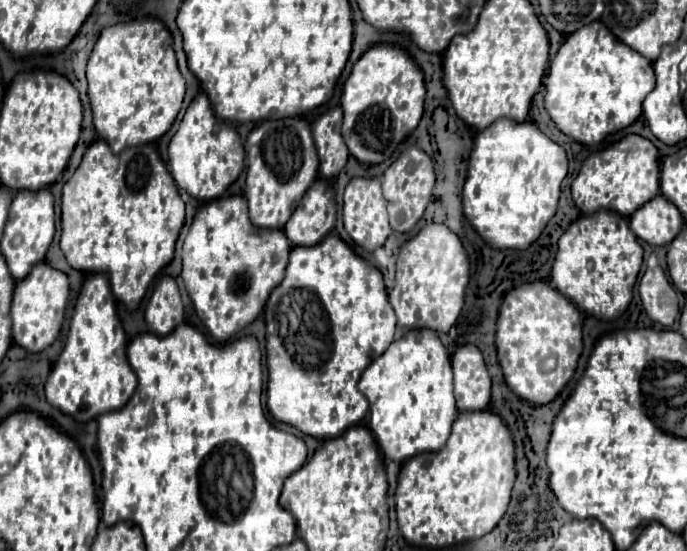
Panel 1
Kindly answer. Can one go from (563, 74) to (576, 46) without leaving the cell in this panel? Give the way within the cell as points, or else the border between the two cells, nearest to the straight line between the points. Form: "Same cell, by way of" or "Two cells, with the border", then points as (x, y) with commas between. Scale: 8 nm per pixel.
Same cell, by way of (560, 66)

